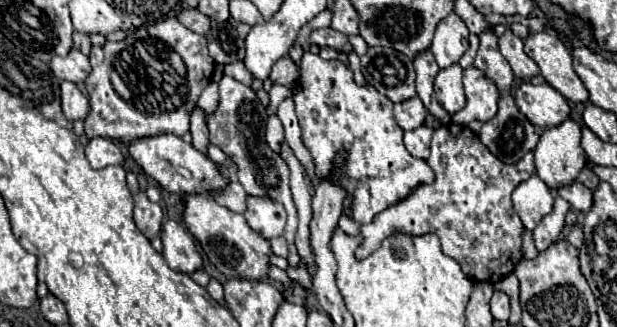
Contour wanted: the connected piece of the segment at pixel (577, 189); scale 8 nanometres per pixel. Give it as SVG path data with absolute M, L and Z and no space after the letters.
M572 182L566 186L560 186L558 196L562 196L564 200L570 202L570 206L578 212L588 212L592 206L592 190L588 190L584 184L580 182Z

